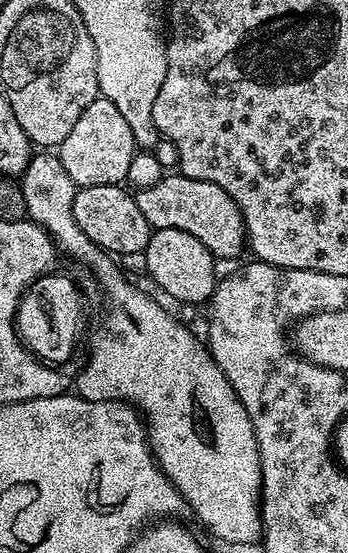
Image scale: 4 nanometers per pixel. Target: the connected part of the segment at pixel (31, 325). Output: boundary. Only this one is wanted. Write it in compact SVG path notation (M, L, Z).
M47 273L37 277L20 297L16 308L17 335L37 359L52 366L62 366L73 354L82 318L82 302L75 284L62 274Z

